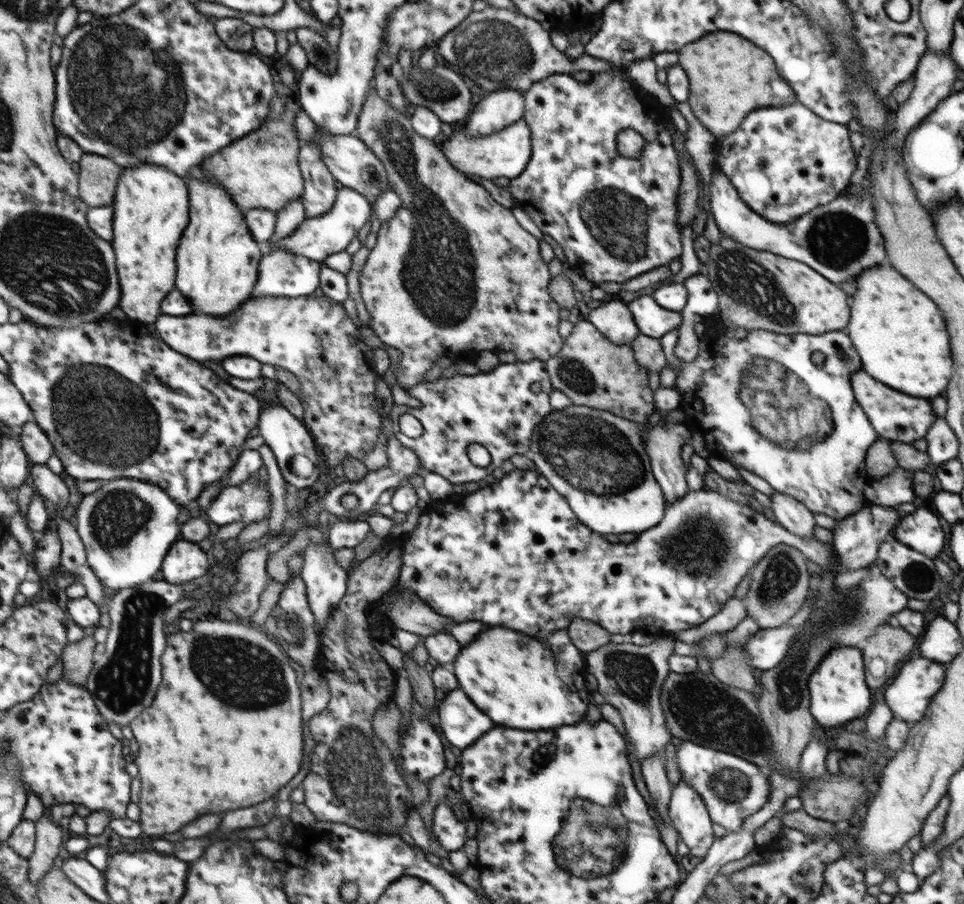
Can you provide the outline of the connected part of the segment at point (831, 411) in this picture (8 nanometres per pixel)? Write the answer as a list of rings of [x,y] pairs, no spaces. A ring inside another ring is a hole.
[[[718,312],[706,317],[703,323],[706,330],[702,334],[696,333],[700,353],[690,362],[674,354],[679,327],[659,339],[667,364],[676,370],[674,388],[681,399],[678,409],[684,414],[682,423],[688,425],[692,433],[702,434],[711,454],[723,457],[736,469],[744,468],[759,476],[774,491],[792,496],[814,514],[828,515],[838,520],[868,505],[864,488],[873,479],[866,472],[865,458],[870,446],[880,437],[854,400],[850,380],[854,372],[862,369],[862,363],[846,331],[833,331],[819,336],[786,336],[768,330],[751,330],[744,340],[737,340],[727,336],[737,325]],[[814,352],[824,354],[824,362],[820,367],[810,360]]]

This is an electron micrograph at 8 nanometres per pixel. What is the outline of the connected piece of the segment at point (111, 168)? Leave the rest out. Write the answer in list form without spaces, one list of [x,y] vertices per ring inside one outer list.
[[[84,153],[78,164],[81,196],[86,204],[92,208],[114,204],[118,179],[124,168],[110,158],[90,153]]]

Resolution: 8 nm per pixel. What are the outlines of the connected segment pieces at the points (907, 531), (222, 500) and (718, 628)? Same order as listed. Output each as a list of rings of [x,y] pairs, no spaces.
[[[919,503],[912,513],[902,514],[894,529],[894,538],[934,560],[944,548],[946,534],[942,530],[939,513]]]
[[[258,473],[238,486],[221,489],[220,494],[206,507],[211,523],[218,526],[242,521],[244,525],[266,519],[272,510],[268,482],[261,482]]]
[[[735,595],[729,598],[720,612],[708,618],[702,624],[678,632],[678,640],[691,646],[713,633],[728,632],[734,629],[747,616],[747,608],[743,600]]]

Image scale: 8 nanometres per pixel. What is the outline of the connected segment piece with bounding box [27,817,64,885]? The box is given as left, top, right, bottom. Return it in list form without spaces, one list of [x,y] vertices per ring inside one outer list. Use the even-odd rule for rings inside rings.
[[[40,817],[35,823],[35,835],[35,849],[27,859],[29,880],[36,885],[54,864],[54,858],[64,844],[64,830],[52,820]]]

